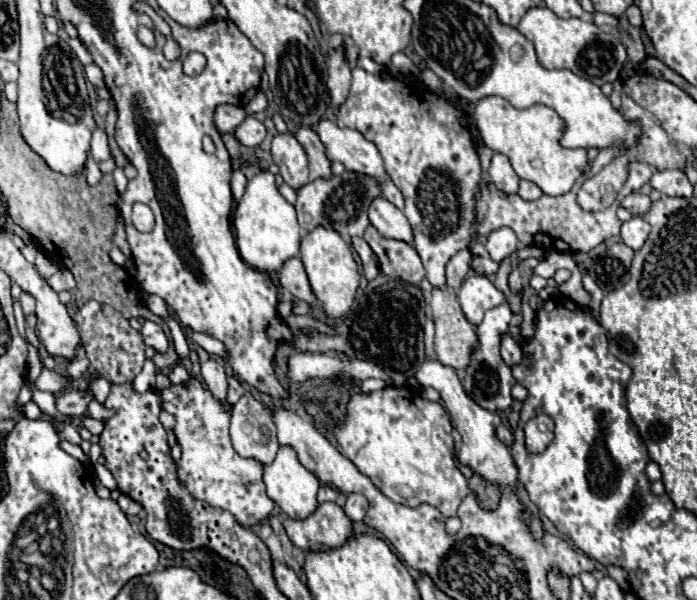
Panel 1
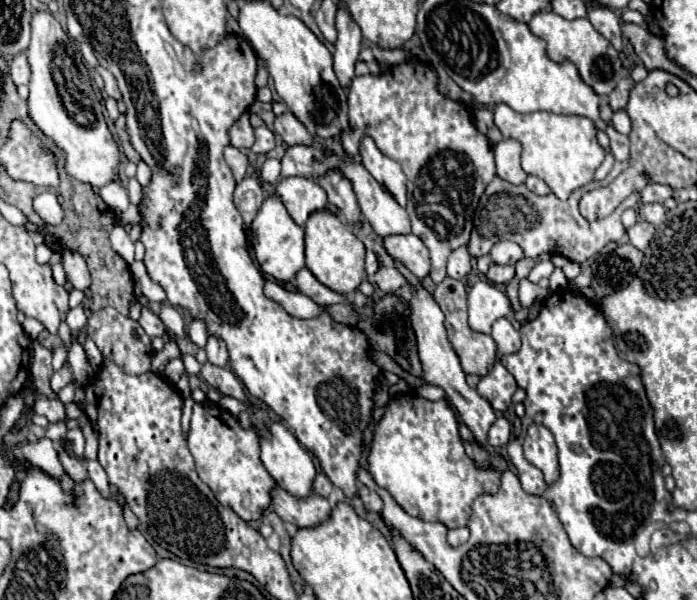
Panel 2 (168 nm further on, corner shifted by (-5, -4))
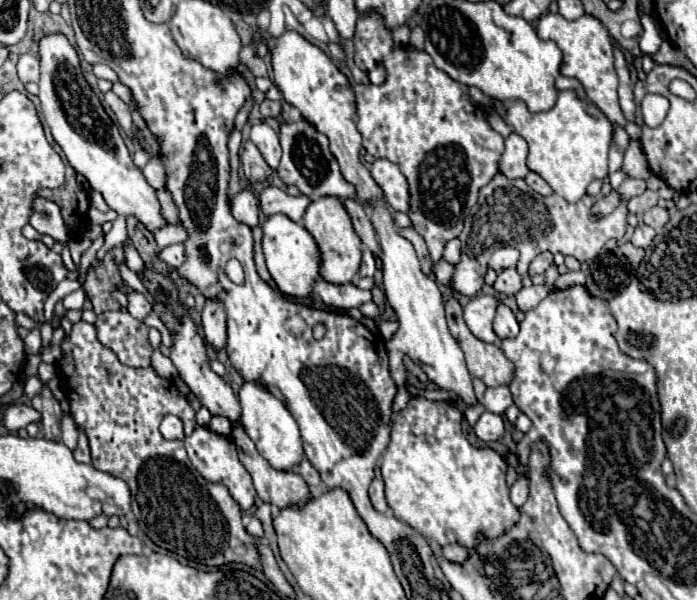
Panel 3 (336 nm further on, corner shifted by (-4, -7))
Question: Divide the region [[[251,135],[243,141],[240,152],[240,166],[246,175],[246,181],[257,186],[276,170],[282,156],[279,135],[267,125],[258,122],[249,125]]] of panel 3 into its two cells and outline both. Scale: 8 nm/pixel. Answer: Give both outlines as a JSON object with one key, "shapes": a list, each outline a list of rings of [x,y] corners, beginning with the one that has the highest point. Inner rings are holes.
{"shapes":[[[[266,122],[251,124],[248,129],[250,127],[251,135],[248,135],[248,139],[259,149],[267,165],[275,171],[282,156],[279,135]]],[[[245,139],[240,152],[240,166],[246,175],[246,181],[256,183],[257,186],[272,174],[272,167],[269,167],[259,152],[259,149],[250,139]]]]}

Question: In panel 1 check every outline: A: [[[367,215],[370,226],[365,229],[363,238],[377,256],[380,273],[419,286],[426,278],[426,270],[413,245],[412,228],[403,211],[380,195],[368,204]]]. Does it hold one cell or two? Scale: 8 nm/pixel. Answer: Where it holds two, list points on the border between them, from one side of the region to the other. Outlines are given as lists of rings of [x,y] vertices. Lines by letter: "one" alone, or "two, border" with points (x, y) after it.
A: two, border (370, 225), (383, 236), (402, 239), (412, 245)

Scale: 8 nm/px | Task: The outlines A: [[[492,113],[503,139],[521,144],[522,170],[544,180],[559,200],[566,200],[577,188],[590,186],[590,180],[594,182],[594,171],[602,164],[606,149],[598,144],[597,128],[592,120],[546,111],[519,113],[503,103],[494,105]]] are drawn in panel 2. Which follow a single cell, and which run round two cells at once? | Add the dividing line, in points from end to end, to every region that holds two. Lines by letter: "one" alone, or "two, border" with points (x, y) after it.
A: one

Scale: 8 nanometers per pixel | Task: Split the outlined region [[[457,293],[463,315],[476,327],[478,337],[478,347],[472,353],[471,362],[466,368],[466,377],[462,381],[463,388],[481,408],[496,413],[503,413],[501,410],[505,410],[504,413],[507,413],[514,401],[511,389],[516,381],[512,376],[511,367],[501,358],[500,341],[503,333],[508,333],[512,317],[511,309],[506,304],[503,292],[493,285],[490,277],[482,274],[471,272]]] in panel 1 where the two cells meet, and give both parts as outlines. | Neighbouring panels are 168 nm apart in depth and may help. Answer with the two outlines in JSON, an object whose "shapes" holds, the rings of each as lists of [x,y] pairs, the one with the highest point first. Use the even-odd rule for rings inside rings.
{"shapes":[[[[474,272],[465,278],[457,293],[463,315],[474,327],[481,324],[490,308],[506,303],[505,295],[490,277]]],[[[504,303],[495,308],[490,308],[484,314],[483,321],[476,326],[478,347],[474,349],[469,366],[466,368],[466,377],[462,381],[463,388],[468,396],[477,402],[481,408],[491,412],[507,413],[511,410],[514,399],[511,397],[511,389],[516,384],[512,376],[511,367],[505,364],[500,353],[500,341],[503,333],[508,333],[512,313],[509,306]]]]}

